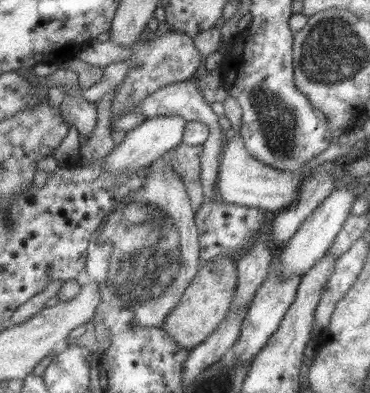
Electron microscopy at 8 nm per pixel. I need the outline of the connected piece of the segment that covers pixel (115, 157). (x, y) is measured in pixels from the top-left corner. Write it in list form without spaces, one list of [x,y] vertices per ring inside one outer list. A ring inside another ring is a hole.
[[[154,116],[144,119],[142,124],[127,130],[119,144],[103,157],[103,170],[110,174],[128,174],[148,166],[162,154],[181,144],[185,120],[179,116]]]

